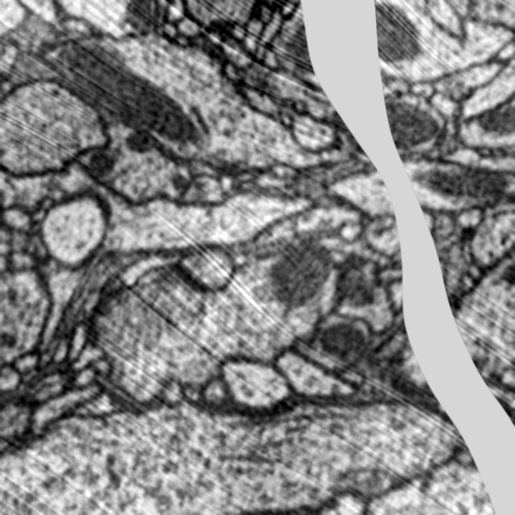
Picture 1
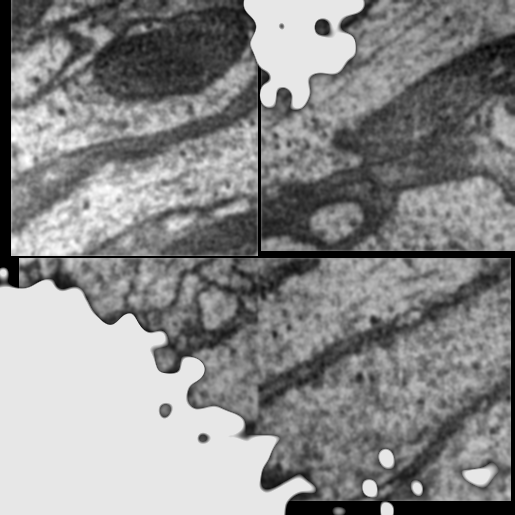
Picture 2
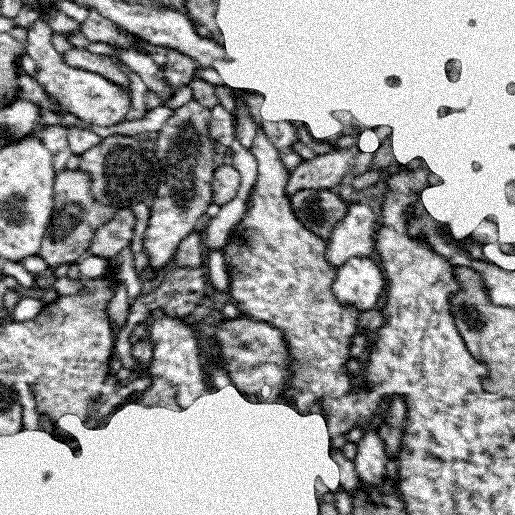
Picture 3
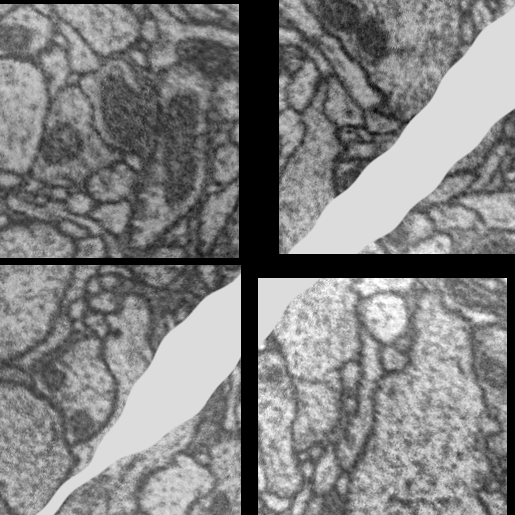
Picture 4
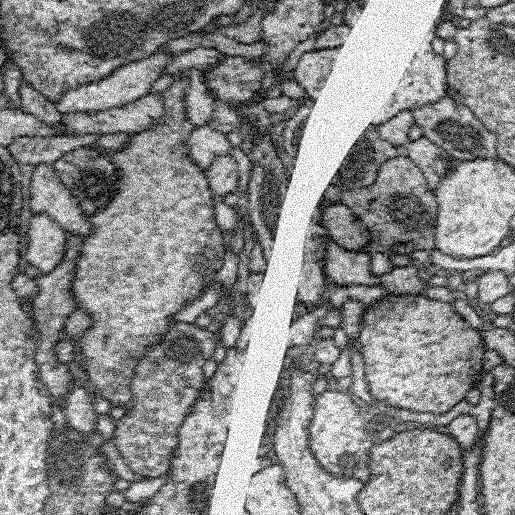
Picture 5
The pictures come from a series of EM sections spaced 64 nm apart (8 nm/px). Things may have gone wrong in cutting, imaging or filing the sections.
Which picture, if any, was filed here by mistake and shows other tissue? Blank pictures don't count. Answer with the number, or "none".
2

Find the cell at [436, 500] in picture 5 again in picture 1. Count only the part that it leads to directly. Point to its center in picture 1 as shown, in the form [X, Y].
[41, 127]

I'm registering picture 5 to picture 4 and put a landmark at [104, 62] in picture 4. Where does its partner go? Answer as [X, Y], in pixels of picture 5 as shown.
[374, 129]

